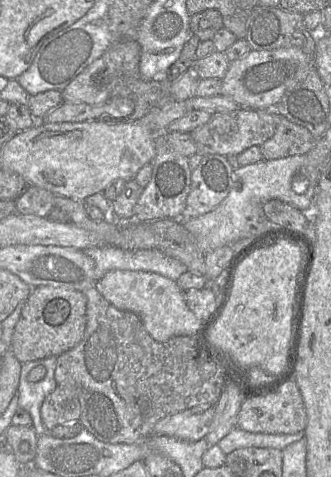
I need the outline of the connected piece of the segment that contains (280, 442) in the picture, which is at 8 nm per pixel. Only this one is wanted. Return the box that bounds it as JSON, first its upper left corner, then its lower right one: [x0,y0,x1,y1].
[218,427,304,455]

